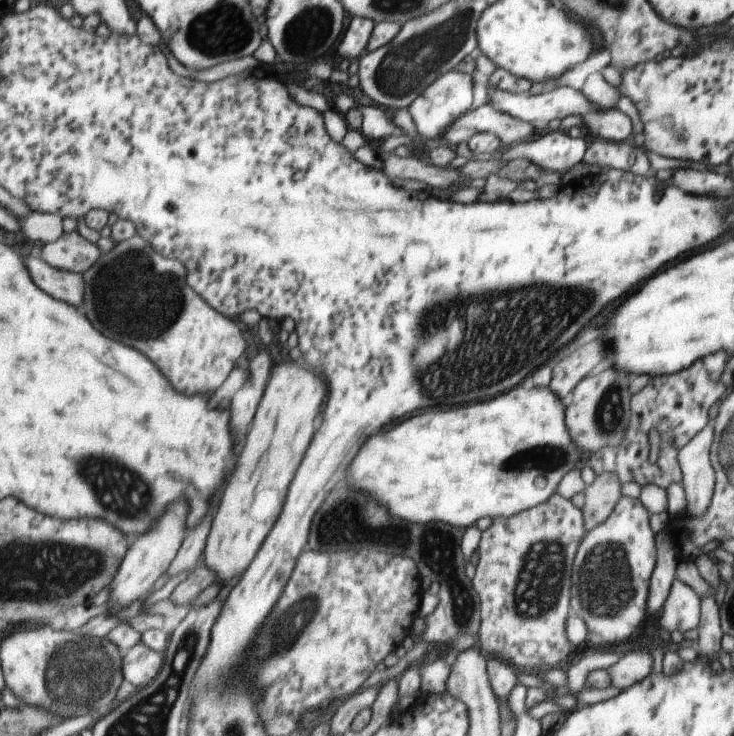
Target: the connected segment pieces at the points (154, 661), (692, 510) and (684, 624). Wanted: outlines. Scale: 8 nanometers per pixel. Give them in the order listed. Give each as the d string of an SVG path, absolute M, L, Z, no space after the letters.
M138 643L125 654L124 673L126 682L135 687L152 683L162 664L162 653Z
M712 429L701 431L680 452L680 464L684 473L683 488L686 494L686 516L700 518L708 508L715 487L715 470L710 462L713 441Z
M675 578L668 598L662 607L662 616L660 616L659 621L660 628L665 628L670 633L678 630L682 634L694 630L694 628L700 626L701 601L700 594L691 585Z

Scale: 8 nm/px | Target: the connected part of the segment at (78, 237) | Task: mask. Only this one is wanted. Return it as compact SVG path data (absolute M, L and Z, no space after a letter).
M80 232L66 233L58 242L47 244L42 249L42 256L48 264L70 272L88 272L101 260L102 252L98 244L84 238Z

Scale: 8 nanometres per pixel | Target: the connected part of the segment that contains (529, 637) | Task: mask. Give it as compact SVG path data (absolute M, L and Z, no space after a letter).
M560 494L554 495L548 503L538 504L510 518L495 518L488 529L482 529L476 550L479 559L471 581L481 602L478 647L485 655L500 658L522 670L540 666L559 667L560 662L570 654L564 622L570 608L572 560L582 536L582 512L572 500Z

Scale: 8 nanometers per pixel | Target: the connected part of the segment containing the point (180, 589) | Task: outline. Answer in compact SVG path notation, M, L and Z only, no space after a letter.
M198 564L195 569L192 569L192 572L190 572L186 580L176 586L169 599L176 606L184 606L184 604L188 604L192 598L198 596L217 580L218 578L216 578L216 572L214 570Z

